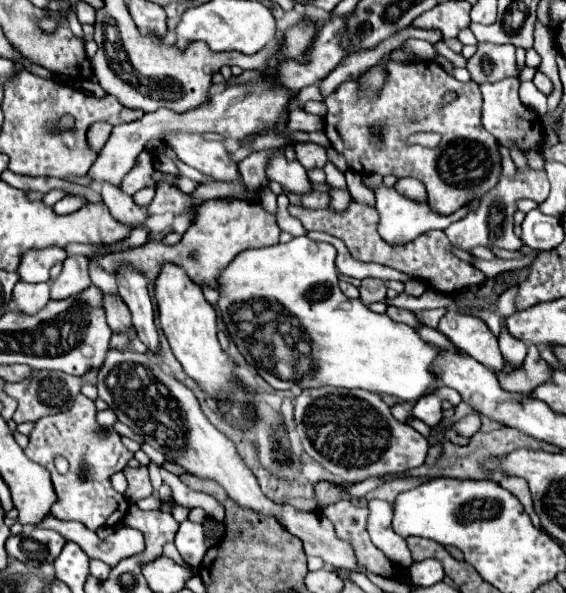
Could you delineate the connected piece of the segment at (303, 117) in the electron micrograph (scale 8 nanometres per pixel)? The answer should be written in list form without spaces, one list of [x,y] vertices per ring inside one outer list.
[[[294,108],[290,112],[290,122],[288,130],[302,130],[302,132],[320,132],[324,130],[324,118],[308,114],[302,108]]]

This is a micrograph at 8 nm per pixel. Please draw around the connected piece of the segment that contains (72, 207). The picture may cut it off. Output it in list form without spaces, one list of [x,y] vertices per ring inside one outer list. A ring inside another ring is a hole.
[[[68,194],[64,196],[60,202],[54,204],[54,210],[58,214],[70,214],[70,212],[76,212],[80,210],[84,204],[88,204],[88,200],[84,196],[78,196],[78,194]]]

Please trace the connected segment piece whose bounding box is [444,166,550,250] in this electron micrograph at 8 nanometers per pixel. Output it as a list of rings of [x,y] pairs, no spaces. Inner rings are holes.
[[[526,166],[524,170],[516,168],[514,176],[500,176],[496,188],[492,188],[480,198],[478,208],[470,210],[462,220],[454,222],[444,232],[450,244],[462,250],[470,250],[474,246],[488,246],[488,248],[496,246],[496,248],[506,248],[506,250],[520,250],[522,242],[514,234],[514,212],[518,210],[516,202],[524,198],[530,198],[534,202],[544,202],[548,198],[548,192],[550,192],[550,184],[548,184],[546,170],[534,170],[530,166]]]

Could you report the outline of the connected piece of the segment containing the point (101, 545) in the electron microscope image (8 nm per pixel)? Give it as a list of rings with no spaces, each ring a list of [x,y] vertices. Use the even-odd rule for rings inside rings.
[[[48,516],[48,520],[38,526],[60,532],[68,540],[76,542],[90,558],[102,560],[108,566],[116,566],[120,560],[140,554],[144,550],[144,534],[124,522],[106,540],[100,540],[92,530],[84,528],[84,524],[80,522],[60,522],[54,516]]]

